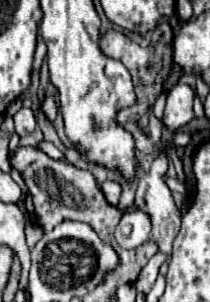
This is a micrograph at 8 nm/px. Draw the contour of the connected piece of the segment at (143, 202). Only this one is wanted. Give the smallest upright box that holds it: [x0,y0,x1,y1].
[136,151,180,255]

